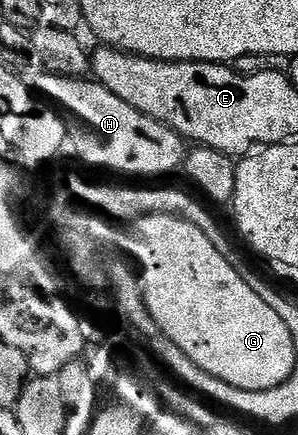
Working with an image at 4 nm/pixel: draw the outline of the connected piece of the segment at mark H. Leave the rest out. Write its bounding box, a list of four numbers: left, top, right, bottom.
[26,70,186,176]

